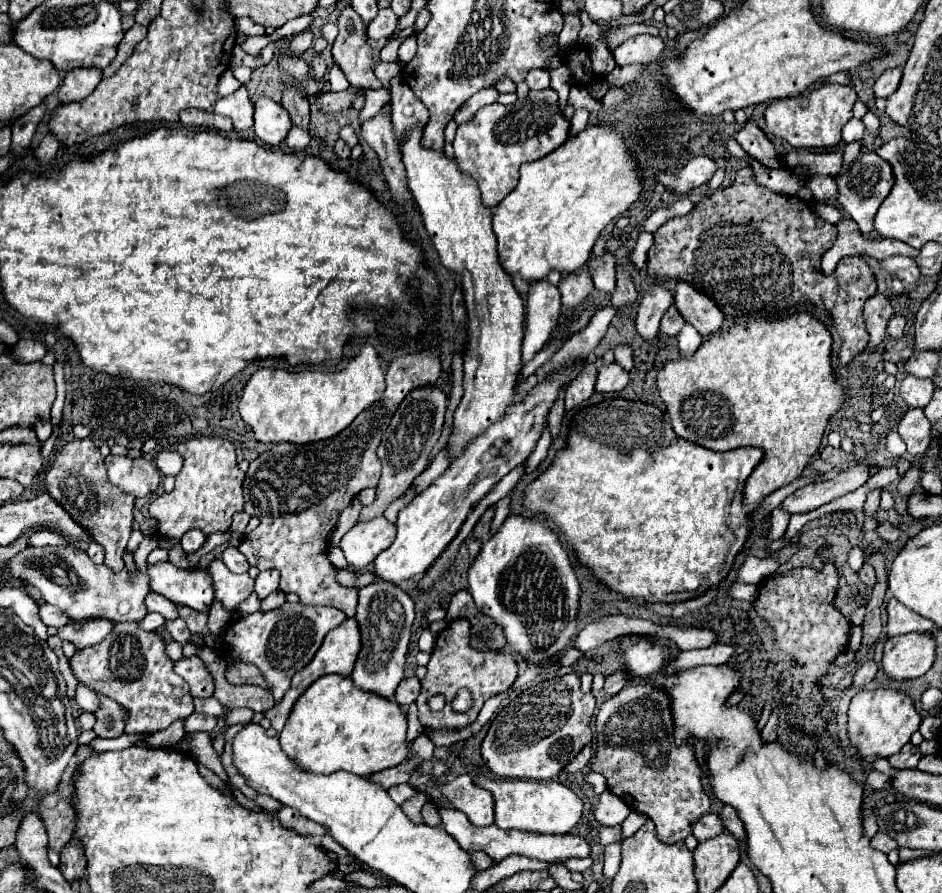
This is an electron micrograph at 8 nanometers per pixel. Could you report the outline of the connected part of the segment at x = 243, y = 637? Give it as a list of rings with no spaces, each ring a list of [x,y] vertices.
[[[285,602],[281,608],[269,614],[255,612],[241,620],[235,620],[227,628],[223,642],[227,642],[229,652],[239,654],[243,662],[251,662],[263,672],[265,680],[273,688],[273,696],[277,702],[289,690],[293,674],[313,660],[325,634],[339,626],[345,618],[347,616],[333,606],[307,606],[301,602],[297,604]]]

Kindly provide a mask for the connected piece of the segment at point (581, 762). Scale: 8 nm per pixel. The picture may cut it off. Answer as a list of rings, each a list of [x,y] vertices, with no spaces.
[[[587,744],[575,758],[573,758],[573,762],[565,768],[565,772],[569,772],[569,774],[575,774],[575,772],[579,772],[579,770],[583,770],[587,764],[589,764],[589,760],[591,760],[591,756],[593,756],[593,748],[591,748],[591,744]]]

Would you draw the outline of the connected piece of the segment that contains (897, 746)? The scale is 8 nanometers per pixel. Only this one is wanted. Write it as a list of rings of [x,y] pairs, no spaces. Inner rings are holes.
[[[877,688],[857,692],[849,704],[849,738],[851,744],[859,750],[863,758],[877,756],[889,758],[897,754],[905,742],[911,740],[911,734],[919,730],[921,716],[913,704],[913,700],[897,690]]]

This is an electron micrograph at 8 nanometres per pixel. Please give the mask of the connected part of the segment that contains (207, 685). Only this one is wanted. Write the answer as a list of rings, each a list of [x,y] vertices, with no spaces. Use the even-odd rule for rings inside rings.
[[[199,656],[183,658],[175,662],[175,672],[191,686],[191,694],[197,698],[211,698],[215,692],[215,682]]]

